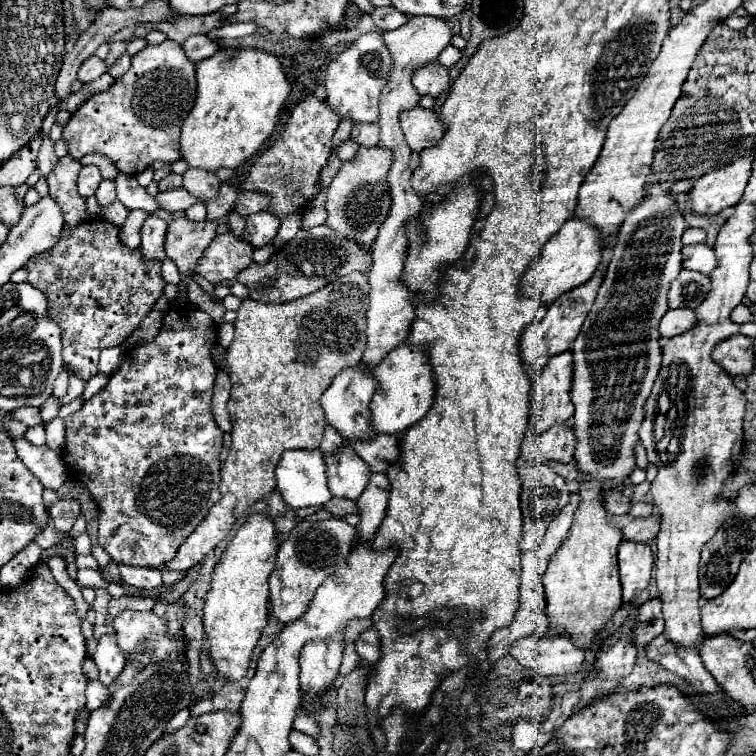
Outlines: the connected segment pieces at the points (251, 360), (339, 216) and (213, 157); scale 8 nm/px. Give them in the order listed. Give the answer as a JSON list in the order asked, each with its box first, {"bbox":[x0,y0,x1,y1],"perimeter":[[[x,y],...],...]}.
[{"bbox":[164,273,368,571],"perimeter":[[[364,273],[344,275],[342,281],[328,283],[324,289],[314,291],[308,297],[288,301],[282,305],[270,305],[252,301],[250,297],[242,301],[238,317],[234,323],[236,335],[226,351],[228,373],[232,379],[232,391],[228,401],[228,411],[232,419],[232,445],[230,453],[222,465],[220,493],[222,499],[208,511],[200,527],[180,545],[176,559],[172,559],[164,569],[188,571],[198,565],[232,529],[238,517],[246,515],[248,507],[270,495],[276,487],[274,469],[288,449],[308,449],[314,451],[322,443],[324,435],[324,411],[320,407],[322,393],[330,387],[332,379],[348,367],[358,365],[366,343],[366,309],[368,309],[368,277]]]},{"bbox":[326,145,394,249],"perimeter":[[[376,145],[376,147],[360,147],[352,161],[342,163],[340,171],[336,173],[336,177],[328,189],[326,225],[344,237],[356,239],[360,245],[370,249],[378,235],[378,229],[384,223],[384,219],[390,211],[390,205],[392,205],[390,187],[386,181],[392,161],[394,161],[392,151],[382,145]]]},{"bbox":[180,47,290,171],"perimeter":[[[254,47],[218,49],[212,57],[196,65],[196,75],[198,75],[198,97],[188,119],[182,125],[180,135],[182,157],[188,161],[190,167],[200,167],[206,171],[216,171],[220,167],[236,169],[246,159],[250,159],[260,149],[260,145],[272,135],[278,123],[280,109],[286,97],[290,95],[288,77],[282,69],[278,55]]]}]

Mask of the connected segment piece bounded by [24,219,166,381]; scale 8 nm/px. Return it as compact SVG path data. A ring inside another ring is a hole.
M88 219L80 227L64 227L58 243L26 261L24 269L28 271L26 281L32 287L40 289L48 299L48 315L62 329L62 357L64 369L76 377L88 381L98 373L98 355L106 347L122 345L130 337L152 309L152 305L164 293L166 281L160 275L160 261L144 259L140 247L130 249L118 237L118 227L104 219Z

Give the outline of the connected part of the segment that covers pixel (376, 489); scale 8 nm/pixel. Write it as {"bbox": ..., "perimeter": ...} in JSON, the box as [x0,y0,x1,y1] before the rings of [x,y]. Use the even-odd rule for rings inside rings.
{"bbox":[356,473,390,541],"perimeter":[[[372,473],[366,489],[358,497],[360,503],[360,525],[356,527],[356,539],[368,541],[380,527],[390,497],[390,481],[384,473]]]}

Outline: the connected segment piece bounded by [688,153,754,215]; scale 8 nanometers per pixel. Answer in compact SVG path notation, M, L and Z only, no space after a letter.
M744 153L734 163L714 169L694 181L692 191L688 193L688 203L700 215L716 215L734 207L752 175L754 153Z

